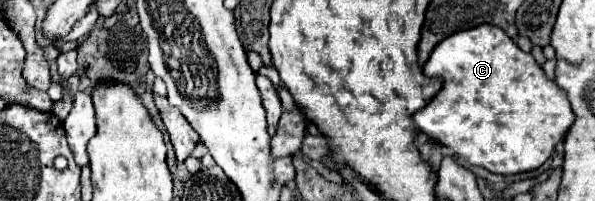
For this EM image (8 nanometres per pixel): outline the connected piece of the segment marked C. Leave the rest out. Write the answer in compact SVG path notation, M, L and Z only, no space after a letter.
M478 25L434 47L424 75L442 77L442 91L412 119L416 127L470 165L500 175L542 167L574 123L566 93L548 79L532 53L524 53L500 27Z

